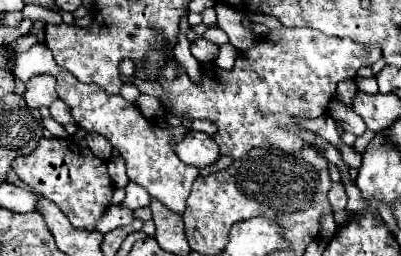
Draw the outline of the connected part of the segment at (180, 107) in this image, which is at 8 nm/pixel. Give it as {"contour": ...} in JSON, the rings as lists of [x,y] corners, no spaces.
{"contour":[[[277,28],[271,34],[255,44],[253,48],[239,52],[235,66],[231,72],[219,70],[215,64],[203,70],[201,86],[195,86],[187,74],[181,74],[175,80],[159,80],[161,86],[169,94],[169,102],[173,106],[173,114],[183,118],[205,118],[217,124],[217,144],[223,156],[241,158],[251,148],[257,146],[275,146],[283,152],[297,152],[307,146],[305,140],[285,130],[285,126],[299,126],[293,118],[319,118],[327,114],[327,104],[335,94],[337,82],[345,78],[355,78],[361,66],[371,66],[381,58],[381,48],[353,42],[349,38],[325,36],[313,28]]]}

